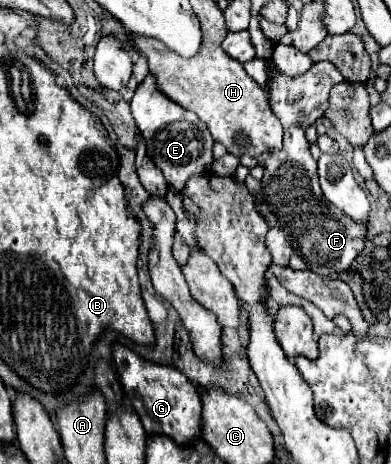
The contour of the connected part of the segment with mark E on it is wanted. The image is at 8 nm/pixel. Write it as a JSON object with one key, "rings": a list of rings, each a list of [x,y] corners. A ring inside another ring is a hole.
{"rings":[[[147,74],[147,78],[137,86],[137,90],[131,98],[131,112],[137,122],[137,128],[141,130],[143,138],[147,142],[149,156],[161,168],[167,184],[175,192],[185,186],[189,176],[211,170],[213,138],[211,138],[207,126],[193,112],[181,108],[177,102],[173,102],[165,94],[161,94],[155,84],[153,74]]]}

